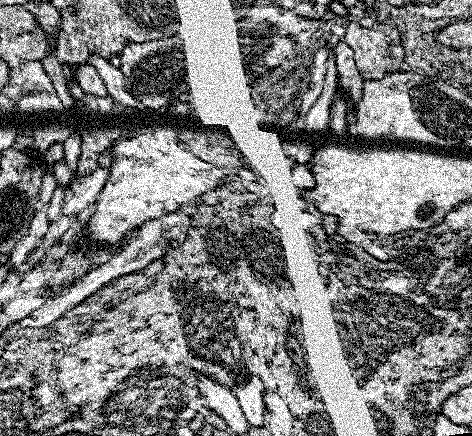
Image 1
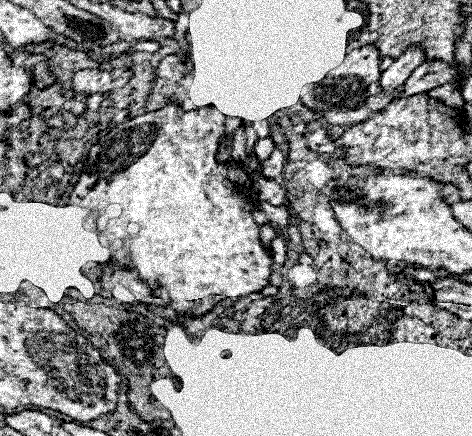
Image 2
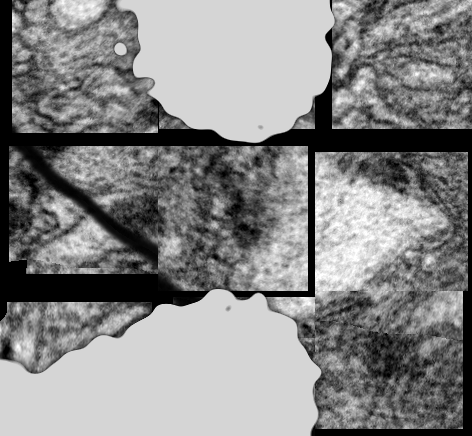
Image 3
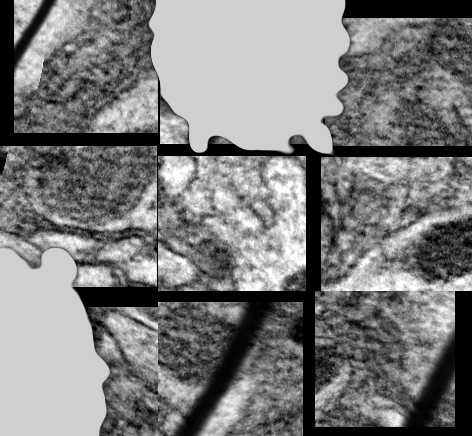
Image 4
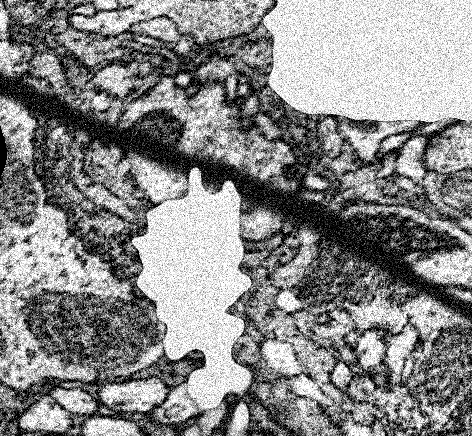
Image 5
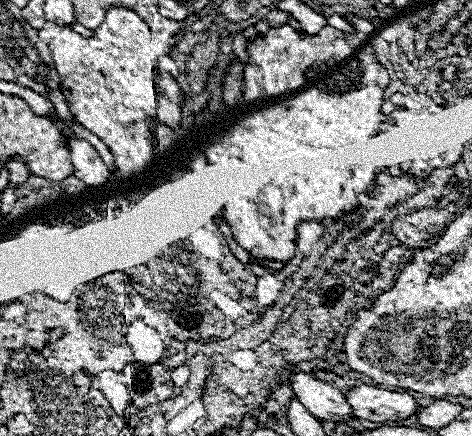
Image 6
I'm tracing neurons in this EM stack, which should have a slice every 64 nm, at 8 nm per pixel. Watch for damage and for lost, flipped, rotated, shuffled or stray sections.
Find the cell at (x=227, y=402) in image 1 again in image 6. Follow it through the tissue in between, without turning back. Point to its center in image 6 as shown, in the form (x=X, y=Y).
(x=112, y=385)

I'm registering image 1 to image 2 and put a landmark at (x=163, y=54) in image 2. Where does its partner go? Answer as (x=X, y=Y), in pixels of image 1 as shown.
(x=394, y=11)

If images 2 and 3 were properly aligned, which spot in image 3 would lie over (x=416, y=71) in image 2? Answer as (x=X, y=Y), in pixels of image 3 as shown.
(x=98, y=104)

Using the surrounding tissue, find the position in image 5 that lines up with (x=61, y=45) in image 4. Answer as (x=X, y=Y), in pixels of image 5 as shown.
(x=140, y=200)

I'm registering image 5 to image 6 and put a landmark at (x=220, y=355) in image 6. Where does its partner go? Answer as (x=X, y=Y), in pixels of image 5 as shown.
(x=307, y=346)

